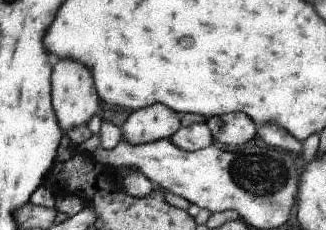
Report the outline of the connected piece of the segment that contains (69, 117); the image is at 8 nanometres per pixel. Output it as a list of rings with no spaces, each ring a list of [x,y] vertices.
[[[61,59],[59,69],[55,69],[55,83],[53,83],[53,106],[63,133],[67,128],[87,124],[95,114],[99,114],[99,97],[93,85],[91,71],[75,59]]]

